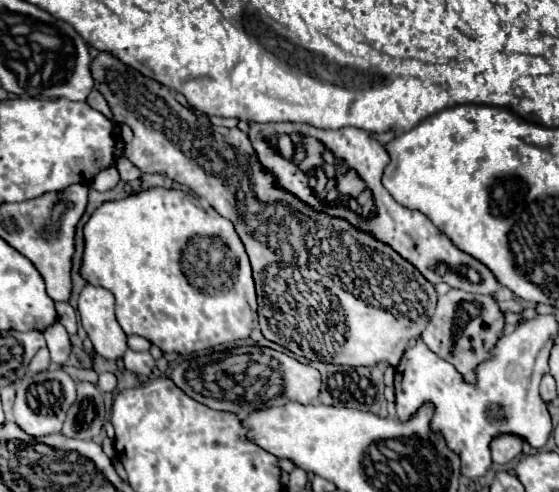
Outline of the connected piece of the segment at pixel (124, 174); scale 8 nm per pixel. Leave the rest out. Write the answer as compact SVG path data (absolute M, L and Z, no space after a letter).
M118 160L116 168L120 172L120 180L122 182L132 182L132 180L136 180L136 178L142 176L142 172L130 160Z

